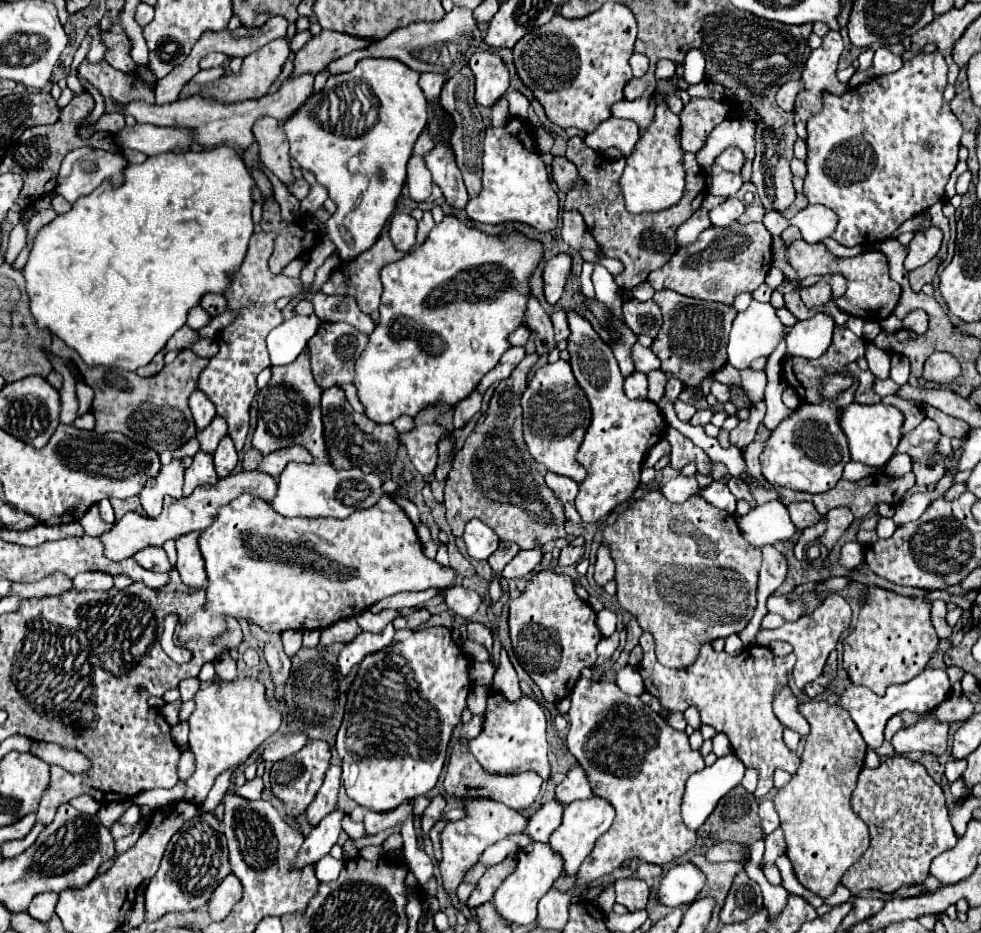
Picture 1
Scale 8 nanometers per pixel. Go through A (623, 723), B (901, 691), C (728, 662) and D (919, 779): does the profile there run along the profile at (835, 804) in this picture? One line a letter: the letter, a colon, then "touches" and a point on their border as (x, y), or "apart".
A: apart
B: touches (854, 724)
C: touches (798, 767)
D: touches (861, 819)

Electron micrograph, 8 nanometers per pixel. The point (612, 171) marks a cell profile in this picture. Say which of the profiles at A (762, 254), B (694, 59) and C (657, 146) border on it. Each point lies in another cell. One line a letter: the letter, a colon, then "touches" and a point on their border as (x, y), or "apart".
A: touches (662, 265)
B: apart
C: touches (650, 212)

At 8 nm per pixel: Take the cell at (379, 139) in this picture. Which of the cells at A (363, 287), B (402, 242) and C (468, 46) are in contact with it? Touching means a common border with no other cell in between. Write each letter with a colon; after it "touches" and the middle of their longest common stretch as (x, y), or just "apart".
A: touches (368, 249)
B: touches (389, 218)
C: touches (379, 57)

